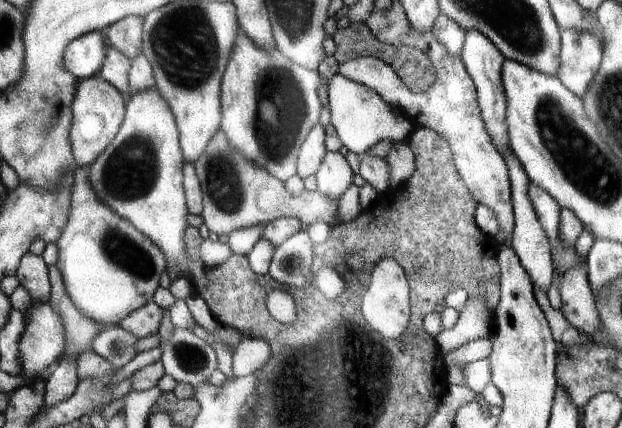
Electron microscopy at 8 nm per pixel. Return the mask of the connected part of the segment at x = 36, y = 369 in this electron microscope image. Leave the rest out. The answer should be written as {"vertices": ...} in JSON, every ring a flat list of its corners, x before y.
{"vertices":[[50,302,32,305,28,312,28,324,21,344,21,359,25,374,40,379,48,368,52,368,58,361,61,362,66,356,67,328,63,316,56,312]]}

